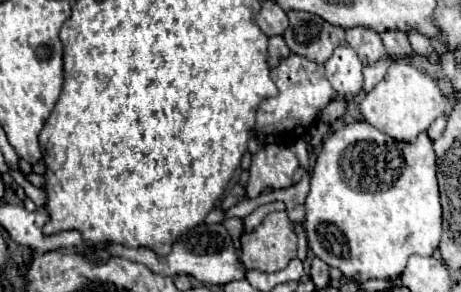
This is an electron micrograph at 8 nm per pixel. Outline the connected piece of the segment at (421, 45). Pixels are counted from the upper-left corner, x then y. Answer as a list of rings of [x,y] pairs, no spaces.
[[[410,29],[410,31],[408,31],[408,37],[410,37],[410,45],[412,45],[414,51],[418,51],[418,53],[422,53],[422,55],[428,55],[432,61],[436,59],[436,55],[434,55],[434,51],[432,51],[432,45],[430,45],[430,41],[428,41],[426,35],[418,33],[416,29]]]

